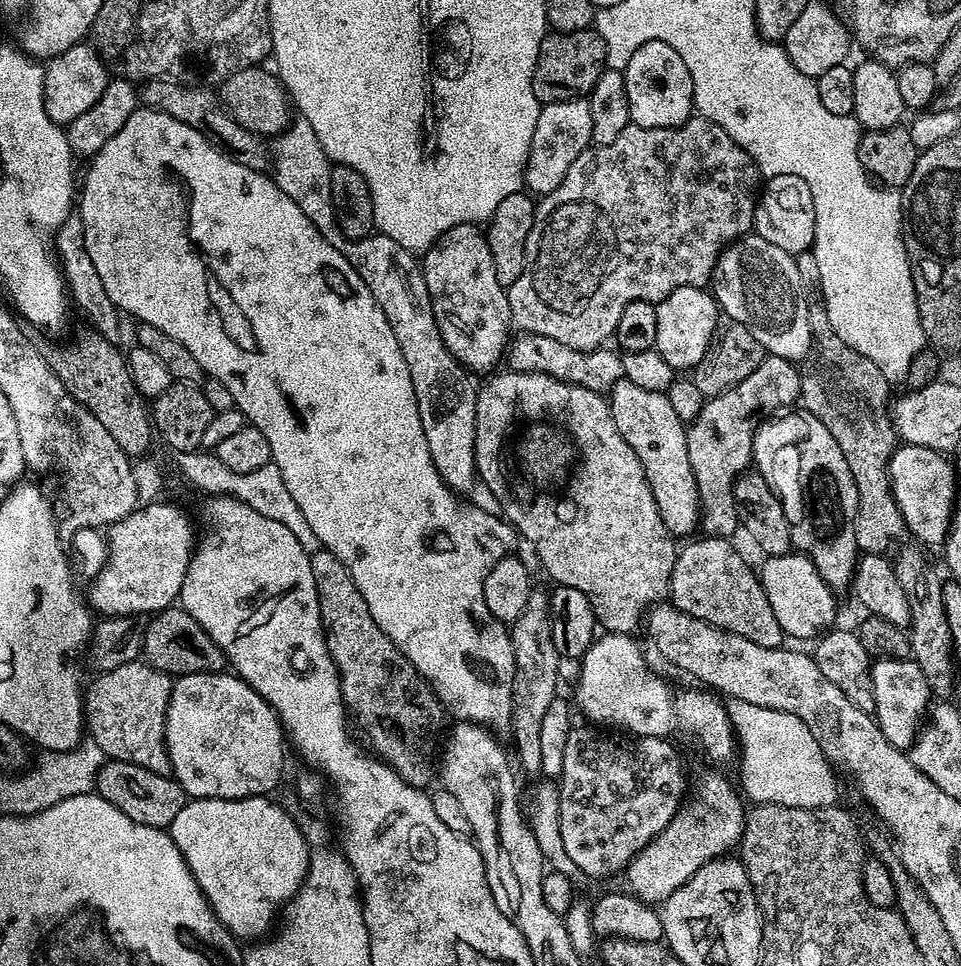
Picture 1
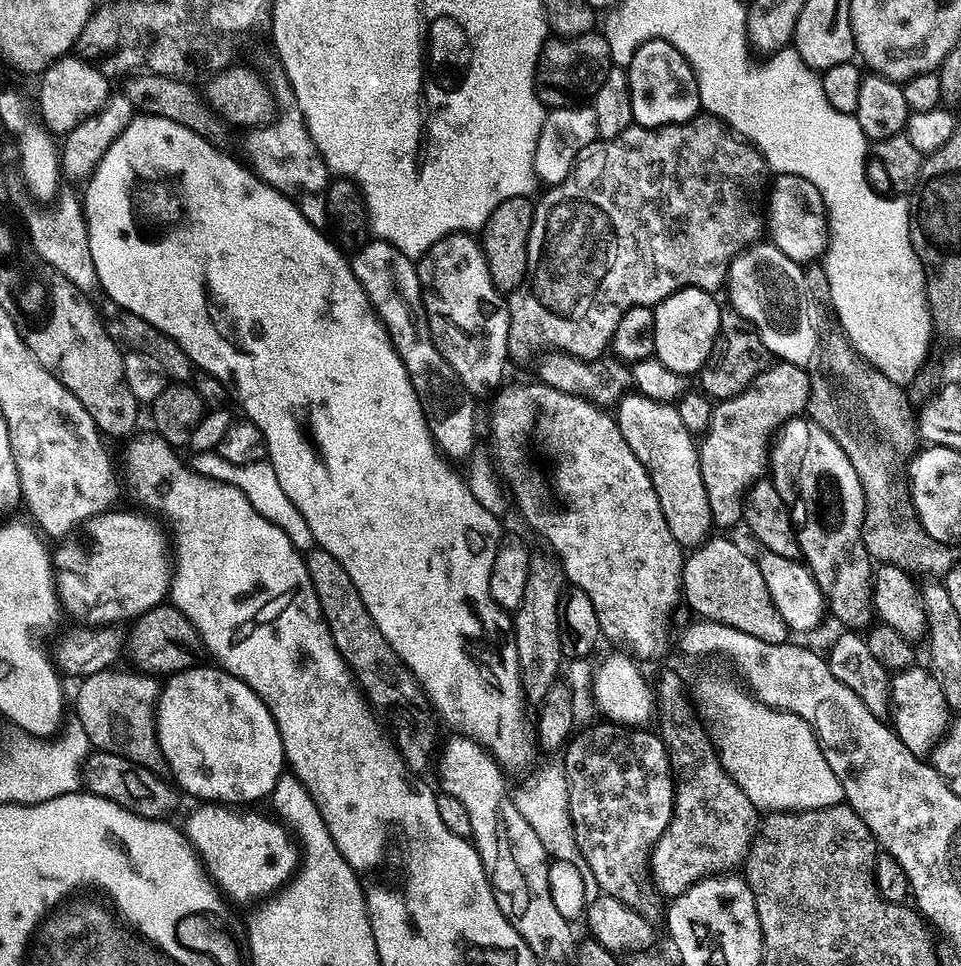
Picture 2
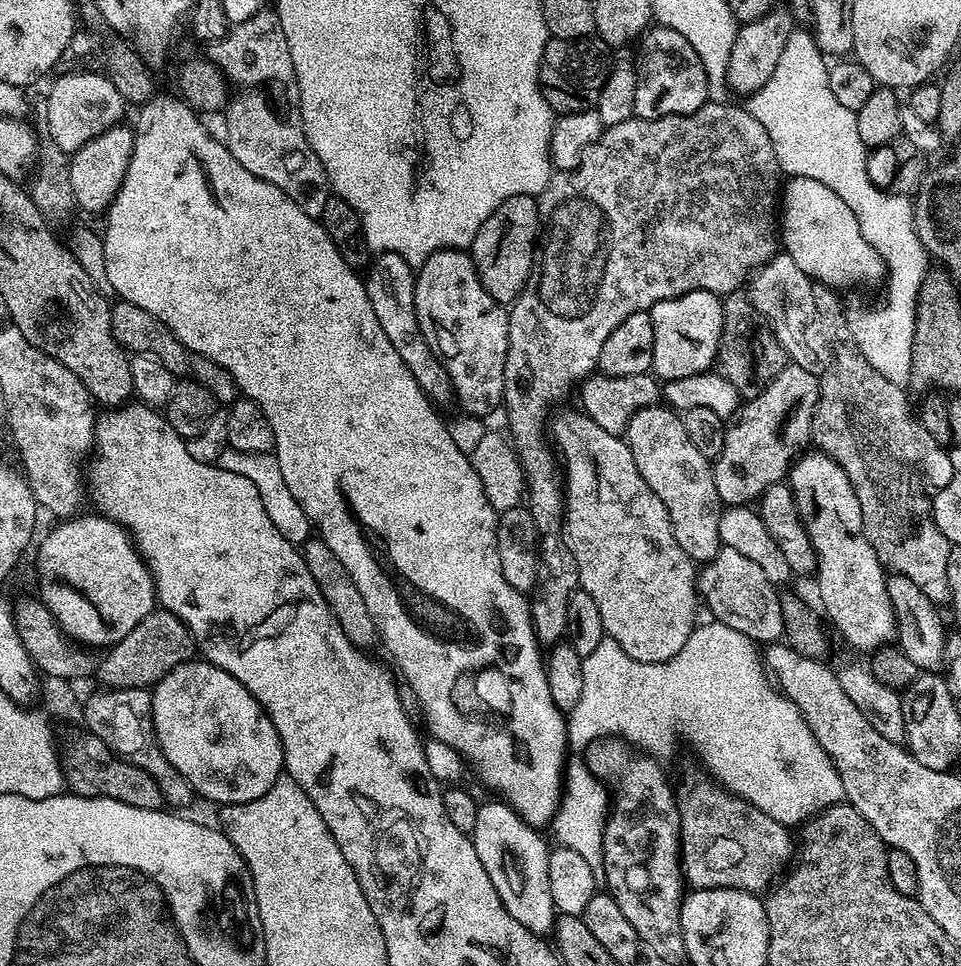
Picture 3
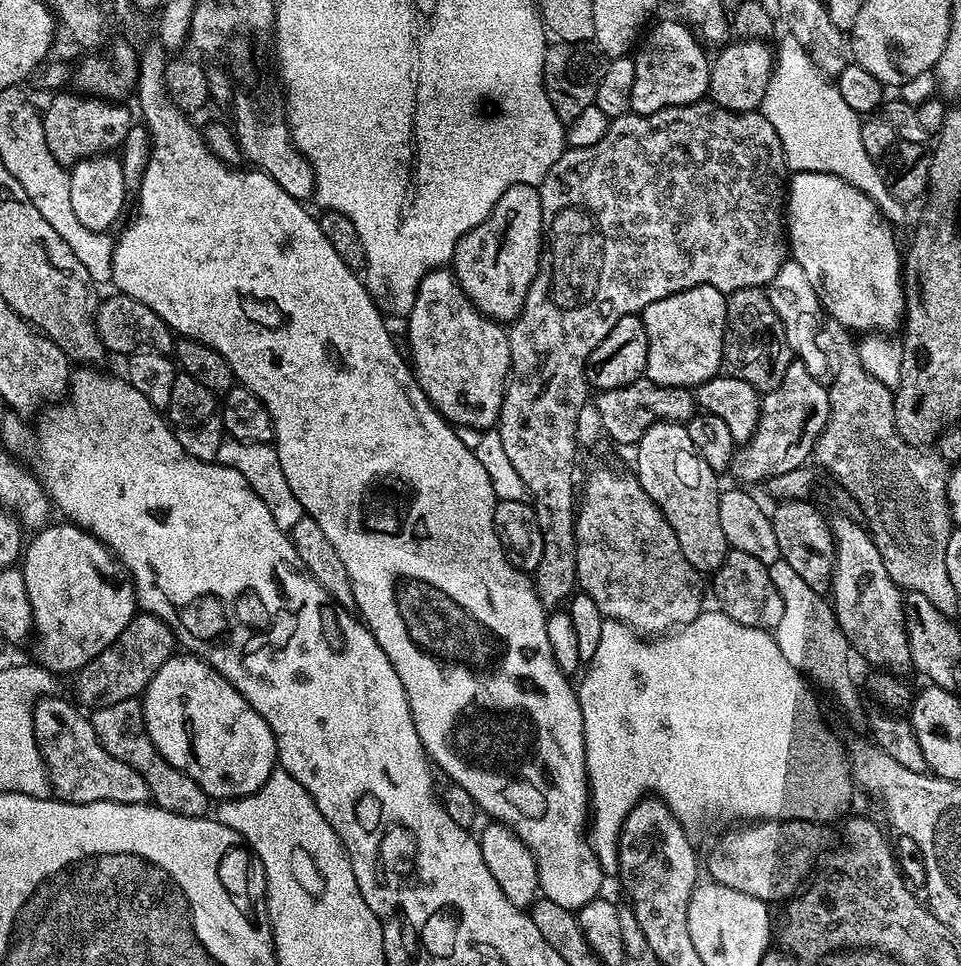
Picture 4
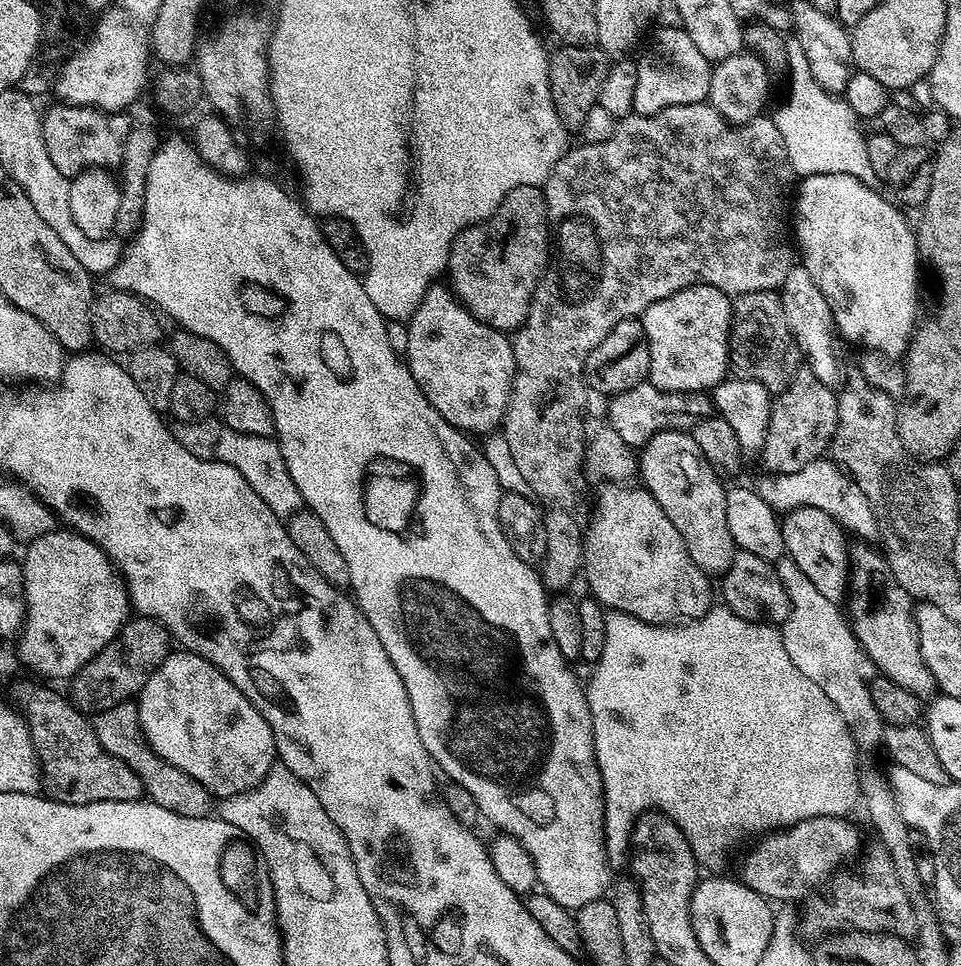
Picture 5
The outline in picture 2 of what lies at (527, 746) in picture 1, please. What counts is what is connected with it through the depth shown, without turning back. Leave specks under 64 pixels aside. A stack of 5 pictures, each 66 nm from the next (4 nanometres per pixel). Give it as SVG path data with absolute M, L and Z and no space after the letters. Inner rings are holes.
M544 576L535 577L532 589L524 596L513 617L513 636L518 650L521 680L525 695L535 702L543 701L546 691L556 682L555 676L564 662L561 650L560 601L561 589L549 586Z

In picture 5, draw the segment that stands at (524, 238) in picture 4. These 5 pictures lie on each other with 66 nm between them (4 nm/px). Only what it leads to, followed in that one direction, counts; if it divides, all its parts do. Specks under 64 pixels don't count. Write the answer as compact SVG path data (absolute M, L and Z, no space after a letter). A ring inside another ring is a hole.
M534 184L518 186L506 193L500 207L489 220L463 228L454 238L446 265L446 277L449 280L447 283L471 316L502 333L515 333L526 322L532 296L545 279L544 267L548 264L548 248L550 252L550 217L543 187Z

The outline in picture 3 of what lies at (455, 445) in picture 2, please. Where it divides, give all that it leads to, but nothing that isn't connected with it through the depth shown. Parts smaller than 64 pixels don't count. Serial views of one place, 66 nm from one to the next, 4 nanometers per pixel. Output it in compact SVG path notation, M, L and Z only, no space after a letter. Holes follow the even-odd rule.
M382 252L367 265L367 272L368 276L363 277L364 289L370 298L370 306L374 306L374 315L378 318L378 326L387 328L389 333L392 333L390 335L390 346L394 346L394 350L398 350L398 358L402 358L402 362L406 362L410 374L414 374L414 382L418 382L420 389L428 395L429 400L437 409L445 410L444 408L453 407L452 384L449 382L449 376L444 371L444 367L441 366L440 360L432 351L428 337L422 335L419 330L402 333L401 341L399 336L396 335L396 331L407 320L408 324L412 326L415 326L418 322L418 314L414 310L416 277L413 265L398 254Z

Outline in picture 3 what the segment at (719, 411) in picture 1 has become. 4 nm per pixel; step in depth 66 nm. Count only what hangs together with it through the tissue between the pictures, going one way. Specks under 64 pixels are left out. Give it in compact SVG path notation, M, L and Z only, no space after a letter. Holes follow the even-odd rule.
M789 362L751 397L753 400L749 404L747 401L739 409L727 425L724 445L712 464L712 477L721 505L751 505L759 501L767 488L781 483L787 477L805 447L803 444L807 445L812 439L812 419L819 397L819 375Z

